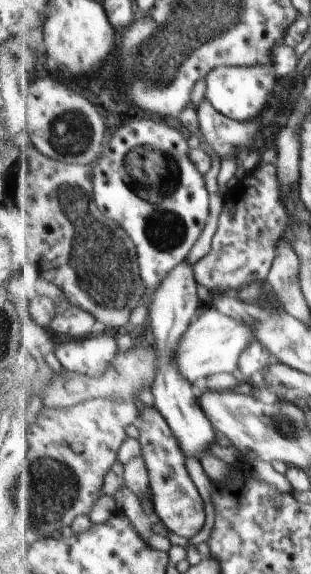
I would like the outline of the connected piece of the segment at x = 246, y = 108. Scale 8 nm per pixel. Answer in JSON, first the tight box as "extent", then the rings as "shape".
{"extent":[204,66,279,123],"shape":[[[219,66],[206,79],[204,97],[209,99],[219,112],[235,122],[247,123],[260,118],[269,107],[269,96],[277,86],[279,76],[273,67]]]}

